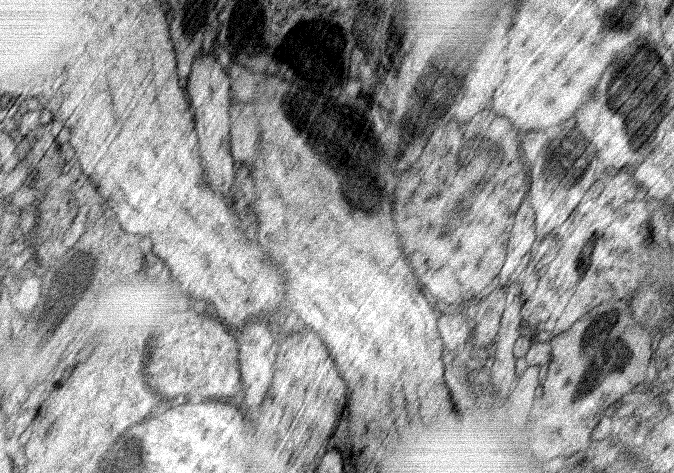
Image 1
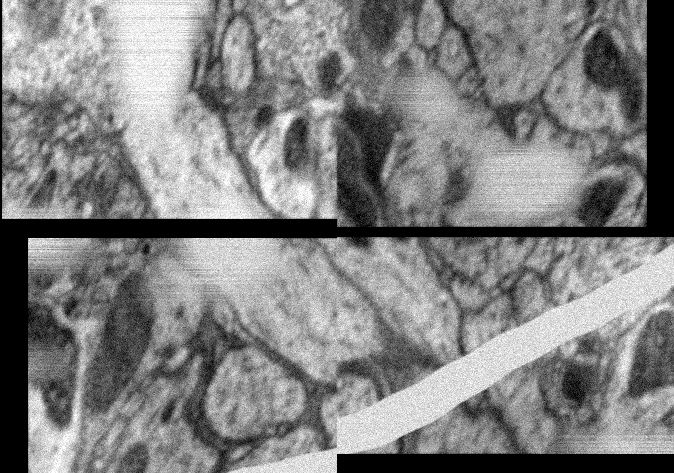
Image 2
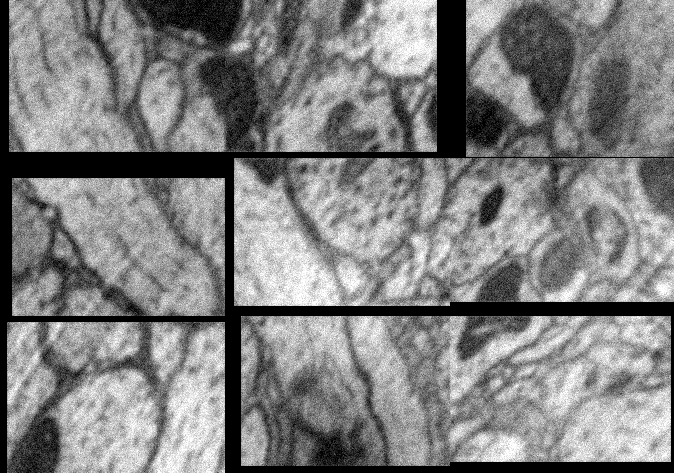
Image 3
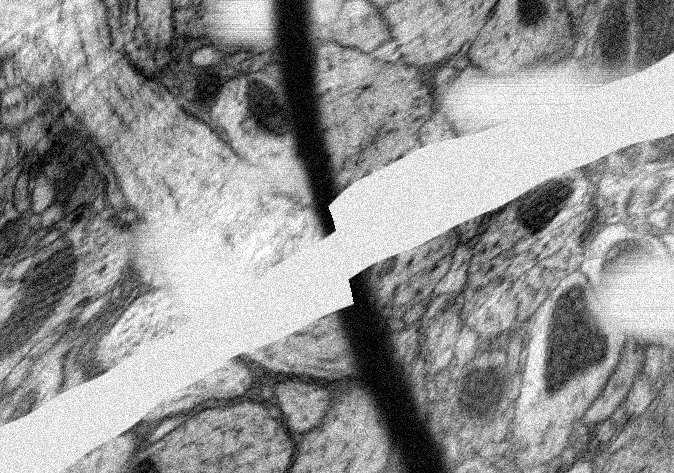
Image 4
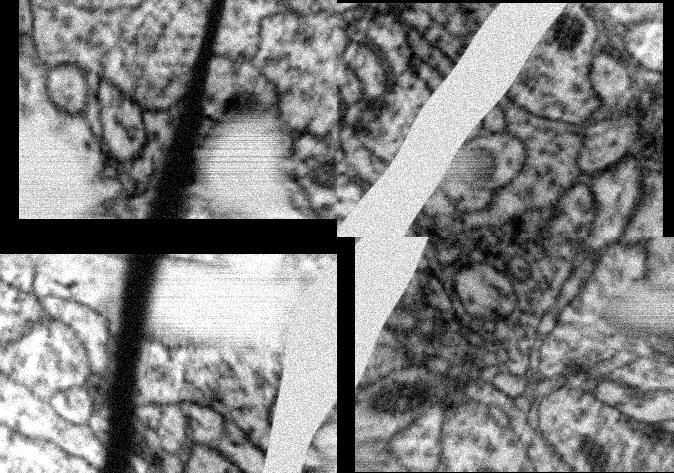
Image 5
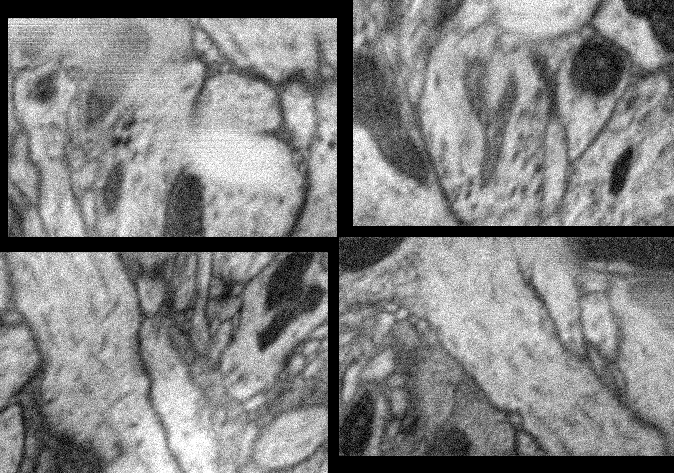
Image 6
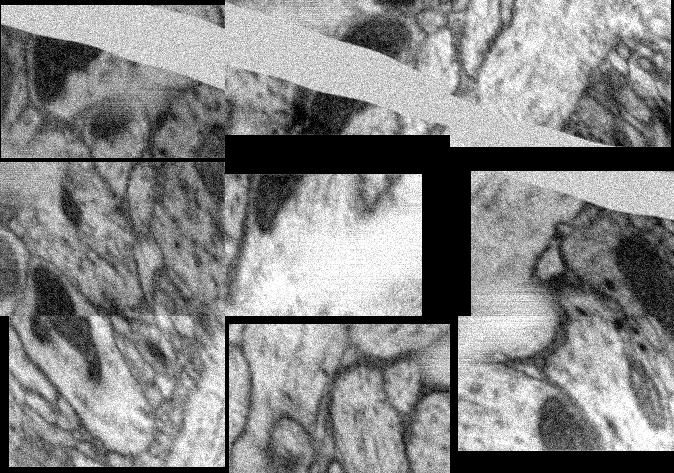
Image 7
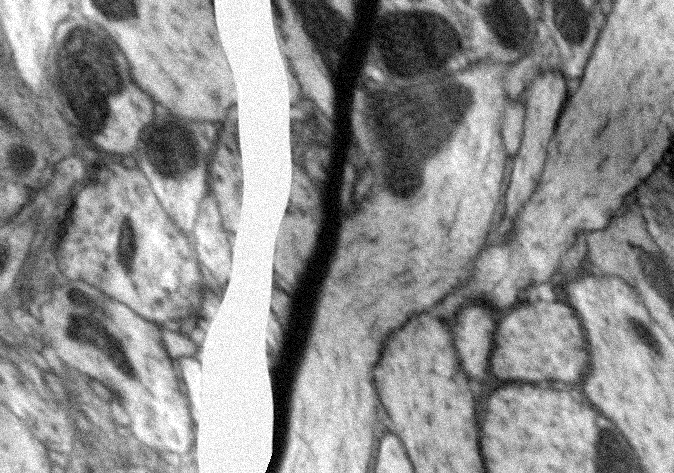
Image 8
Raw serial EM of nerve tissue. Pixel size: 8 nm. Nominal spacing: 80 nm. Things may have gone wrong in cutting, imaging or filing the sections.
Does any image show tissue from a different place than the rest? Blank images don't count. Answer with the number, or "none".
5

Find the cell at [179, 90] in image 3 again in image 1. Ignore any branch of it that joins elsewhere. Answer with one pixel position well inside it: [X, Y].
[242, 125]

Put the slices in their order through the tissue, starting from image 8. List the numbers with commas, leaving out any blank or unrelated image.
8, 1, 6, 3, 7, 2, 4

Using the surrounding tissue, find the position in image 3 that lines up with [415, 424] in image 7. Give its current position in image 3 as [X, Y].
[157, 397]

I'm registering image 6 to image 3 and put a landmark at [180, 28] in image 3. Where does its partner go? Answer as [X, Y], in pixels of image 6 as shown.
[610, 260]

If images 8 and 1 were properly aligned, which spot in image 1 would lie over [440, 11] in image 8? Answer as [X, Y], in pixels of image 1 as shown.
[293, 21]

